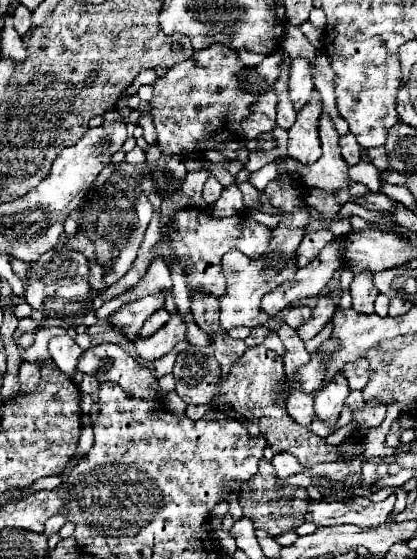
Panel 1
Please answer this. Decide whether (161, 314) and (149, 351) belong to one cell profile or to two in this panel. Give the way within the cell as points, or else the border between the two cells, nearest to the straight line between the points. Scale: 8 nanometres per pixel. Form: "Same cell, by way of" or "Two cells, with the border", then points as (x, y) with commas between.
Two cells, with the border (138, 337), (150, 337), (150, 335), (156, 333), (156, 331), (160, 329), (162, 325), (165, 325), (165, 322), (169, 321), (171, 314)

